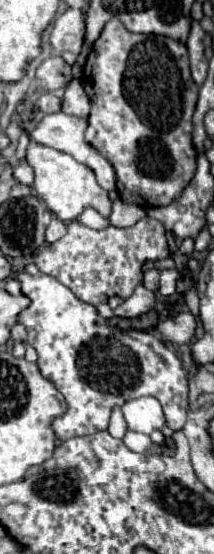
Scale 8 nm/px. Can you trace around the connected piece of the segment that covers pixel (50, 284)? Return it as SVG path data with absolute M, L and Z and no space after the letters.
M31 263L23 269L23 273L17 277L21 283L21 293L31 299L29 307L19 313L19 323L27 325L27 343L35 347L37 351L37 365L39 371L45 379L49 379L57 391L67 401L67 411L61 417L55 417L51 427L55 431L55 437L59 441L77 437L77 435L91 435L97 431L107 429L109 417L111 417L111 407L123 405L129 399L151 395L159 399L165 411L167 427L173 431L183 429L187 421L187 405L189 405L189 381L187 381L187 371L183 369L181 359L167 349L163 339L157 337L155 331L121 331L117 327L109 327L107 321L97 313L97 309L81 299L77 299L71 289L61 285L55 277L43 275L37 271L37 267Z

